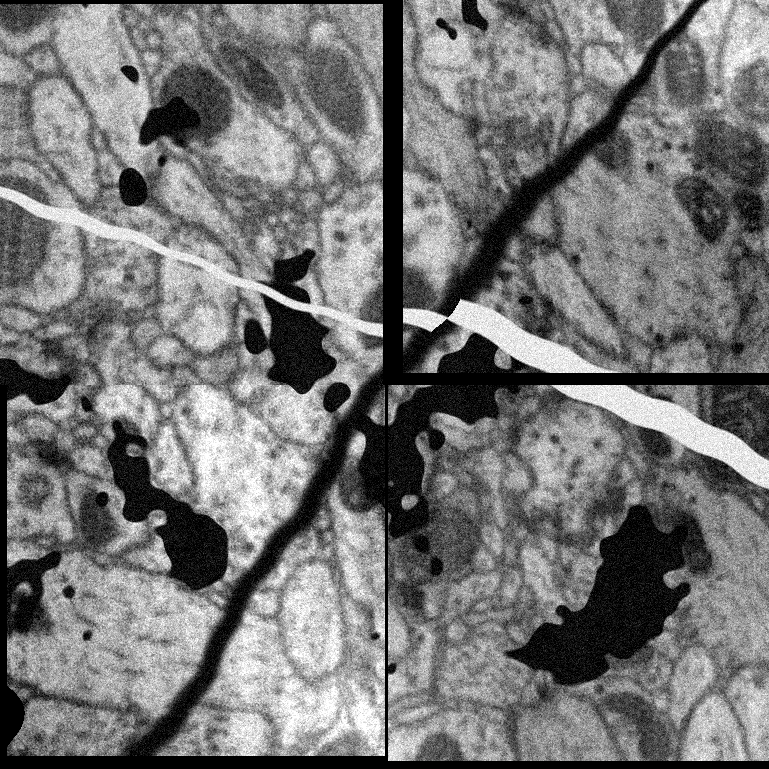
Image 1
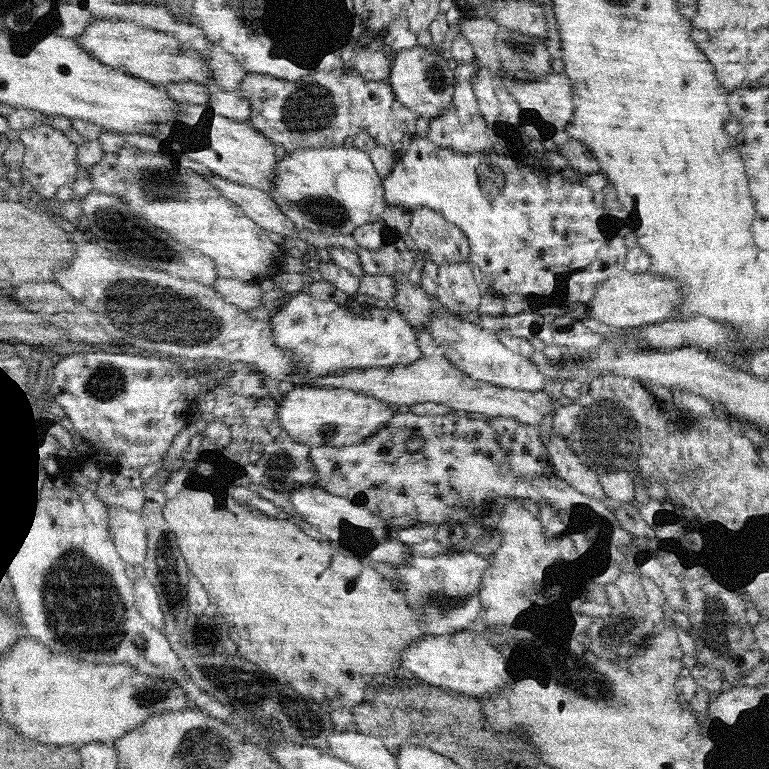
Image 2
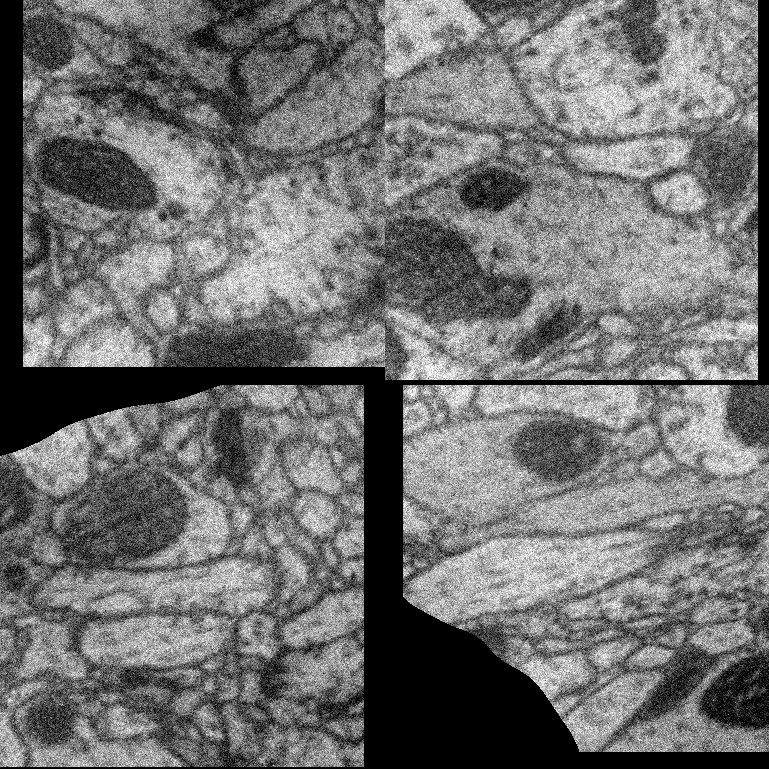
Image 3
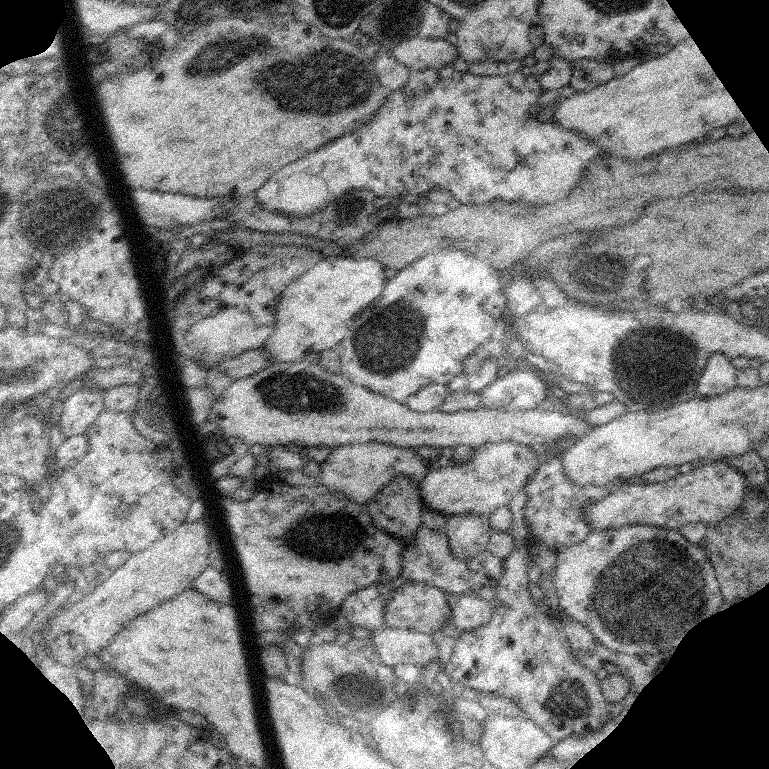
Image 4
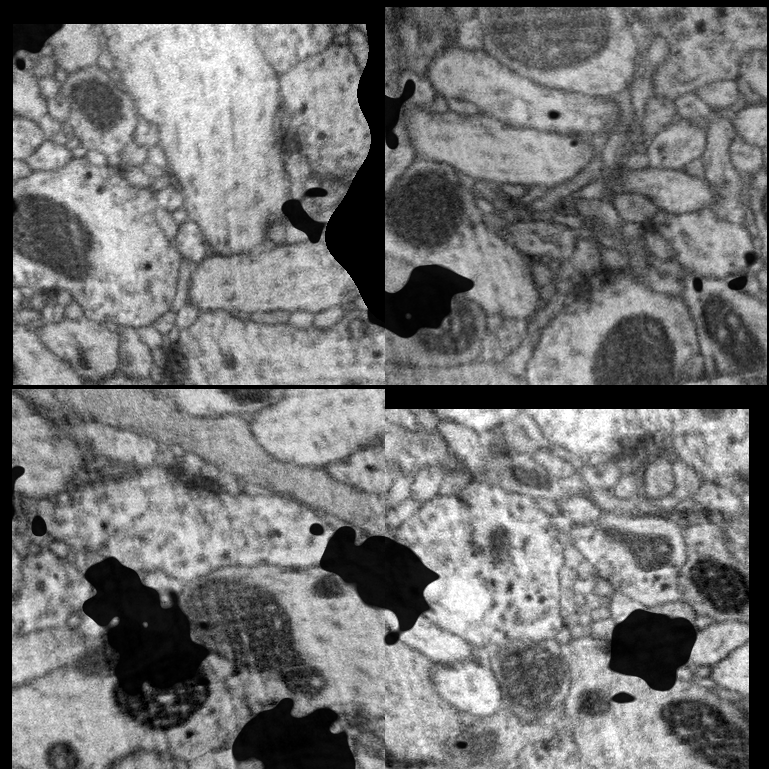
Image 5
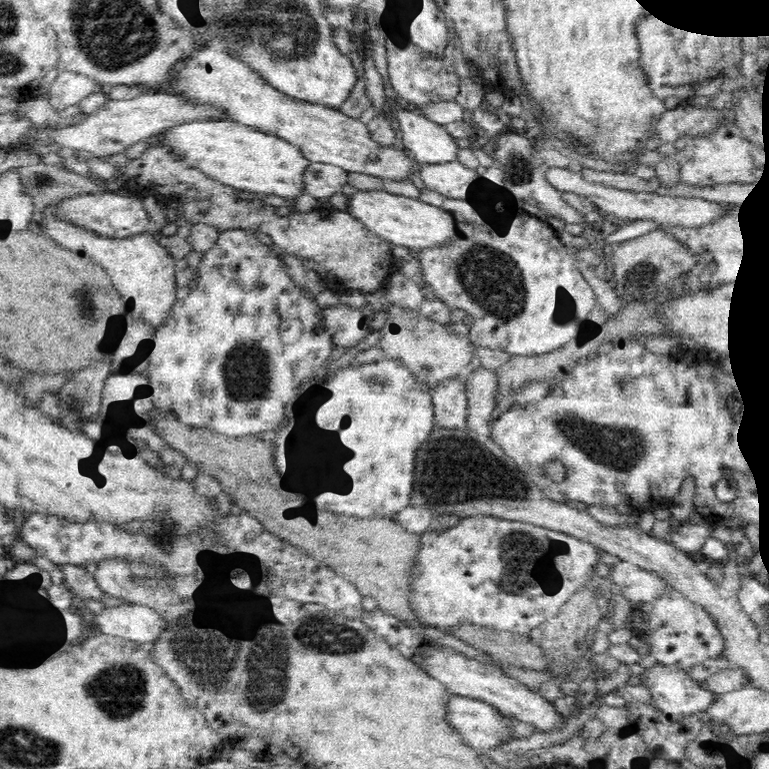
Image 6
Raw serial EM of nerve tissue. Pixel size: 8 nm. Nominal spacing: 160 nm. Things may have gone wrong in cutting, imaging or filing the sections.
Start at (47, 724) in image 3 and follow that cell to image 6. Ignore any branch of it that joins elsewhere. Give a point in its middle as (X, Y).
(143, 271)

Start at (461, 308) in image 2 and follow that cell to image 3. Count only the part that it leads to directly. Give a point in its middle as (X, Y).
(340, 671)

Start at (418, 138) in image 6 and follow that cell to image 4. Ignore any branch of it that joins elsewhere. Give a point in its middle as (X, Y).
(468, 612)

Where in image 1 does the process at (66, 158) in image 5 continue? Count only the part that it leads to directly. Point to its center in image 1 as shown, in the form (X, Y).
(168, 463)

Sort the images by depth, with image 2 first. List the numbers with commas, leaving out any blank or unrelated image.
2, 1, 4, 5, 3, 6

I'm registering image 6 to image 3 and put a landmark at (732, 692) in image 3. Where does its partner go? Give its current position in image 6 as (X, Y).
(100, 683)

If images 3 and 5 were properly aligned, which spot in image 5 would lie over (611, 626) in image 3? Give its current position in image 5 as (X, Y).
(79, 554)

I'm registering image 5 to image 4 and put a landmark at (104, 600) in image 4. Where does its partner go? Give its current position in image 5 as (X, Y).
(275, 294)

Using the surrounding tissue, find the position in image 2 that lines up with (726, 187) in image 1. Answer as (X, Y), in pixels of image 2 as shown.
(305, 705)

